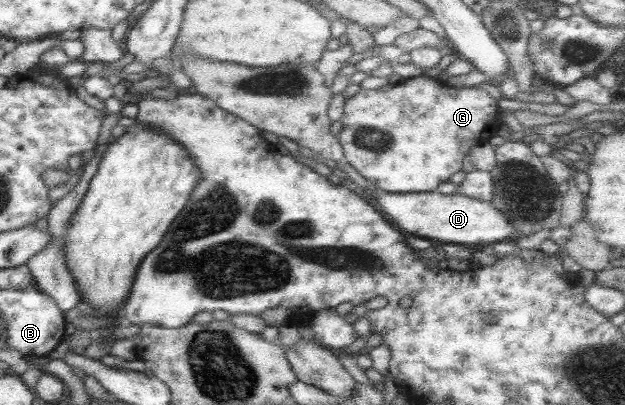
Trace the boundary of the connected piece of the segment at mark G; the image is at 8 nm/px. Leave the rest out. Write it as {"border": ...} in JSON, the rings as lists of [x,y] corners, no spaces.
{"border":[[[423,75],[414,78],[404,79],[401,83],[391,86],[389,89],[358,89],[358,92],[347,98],[342,106],[342,115],[340,116],[340,124],[342,128],[338,132],[337,139],[342,151],[343,161],[349,164],[366,182],[374,184],[378,190],[388,192],[390,194],[408,194],[408,193],[422,193],[434,191],[437,186],[448,180],[448,177],[454,173],[462,171],[462,159],[466,156],[467,150],[471,146],[478,146],[487,142],[491,136],[496,135],[499,125],[498,116],[500,109],[497,106],[497,100],[490,97],[486,91],[477,88],[448,88],[438,80]]]}

